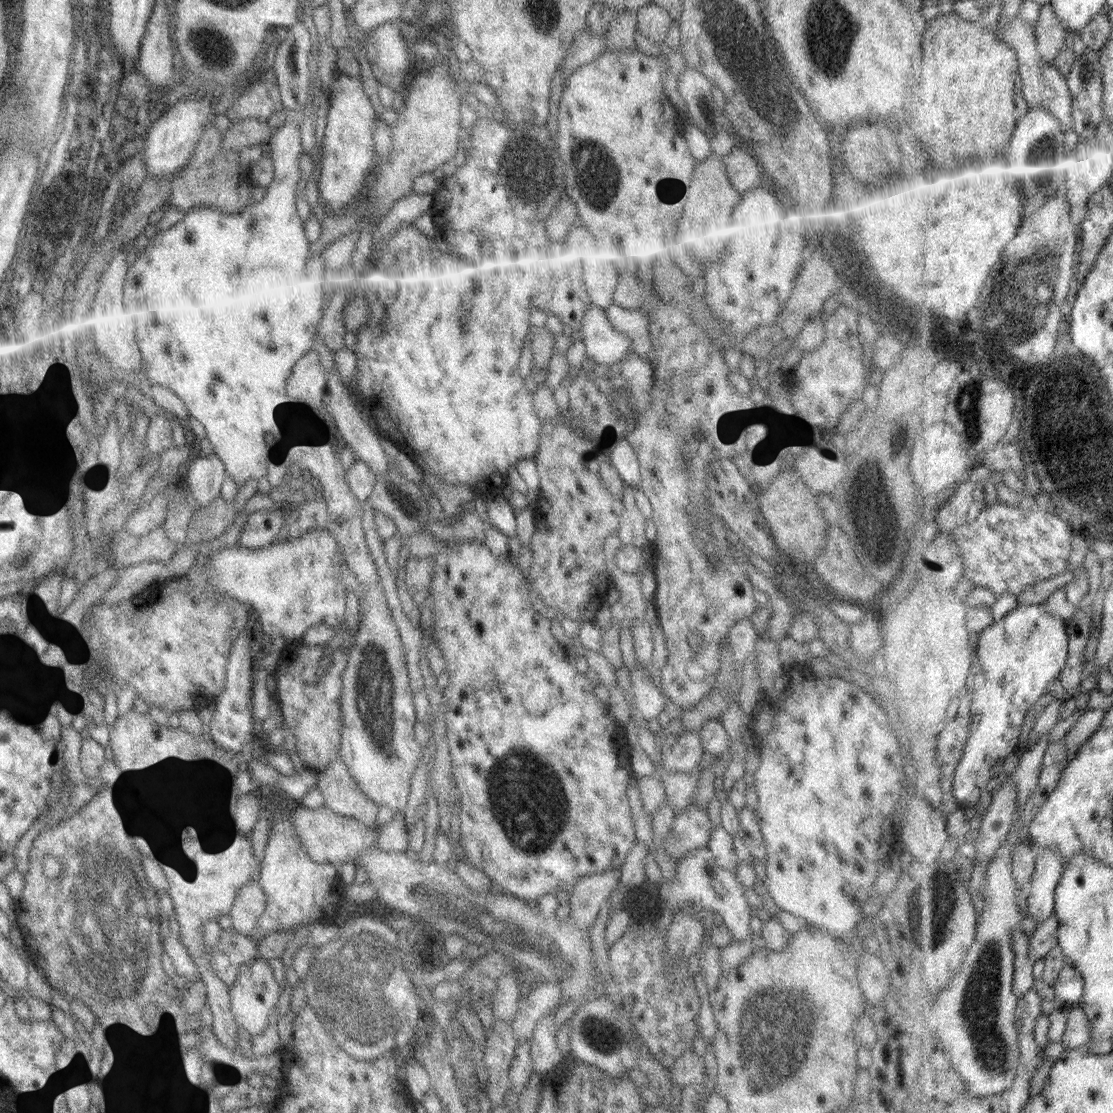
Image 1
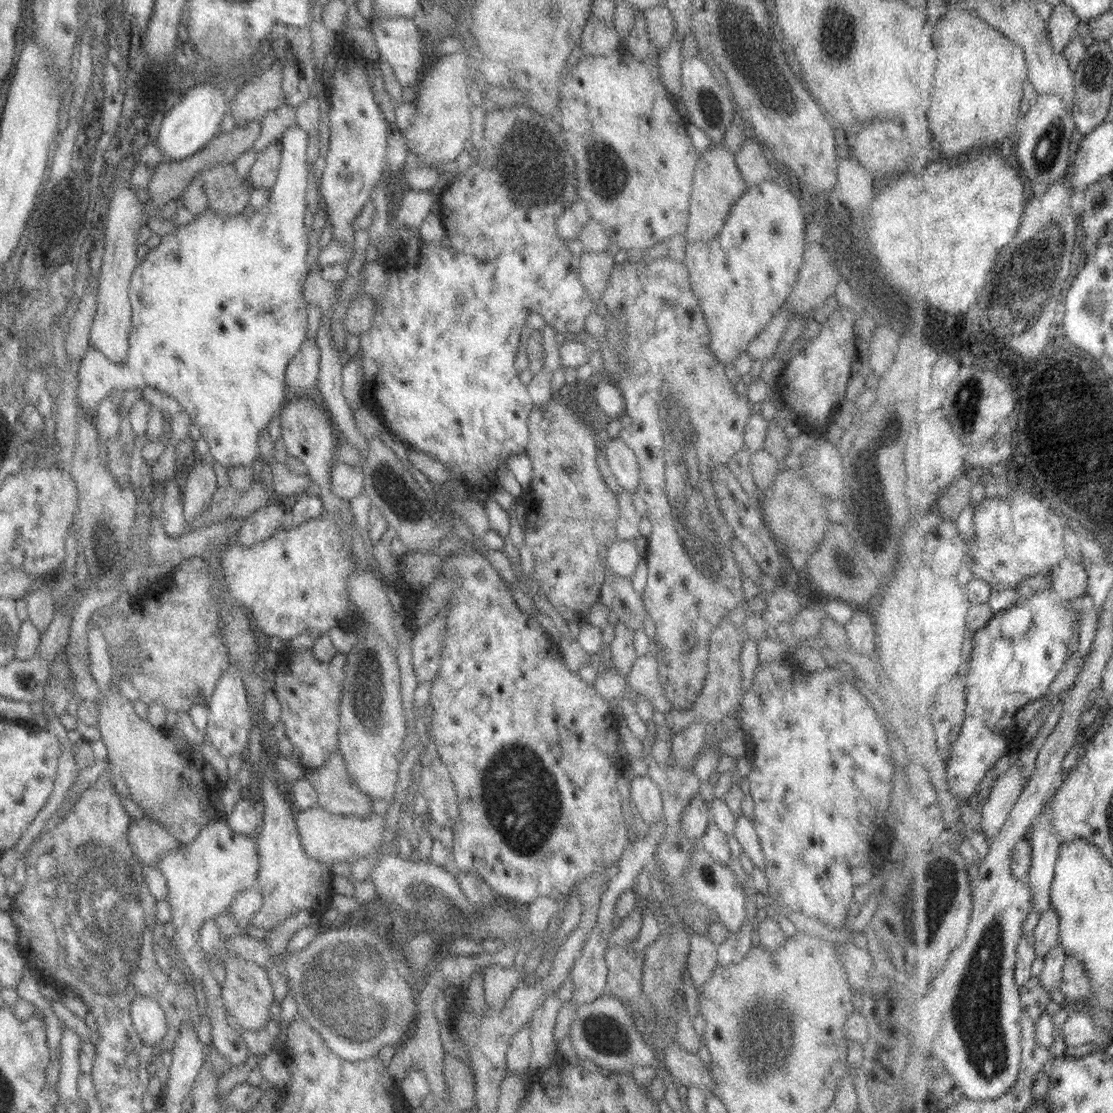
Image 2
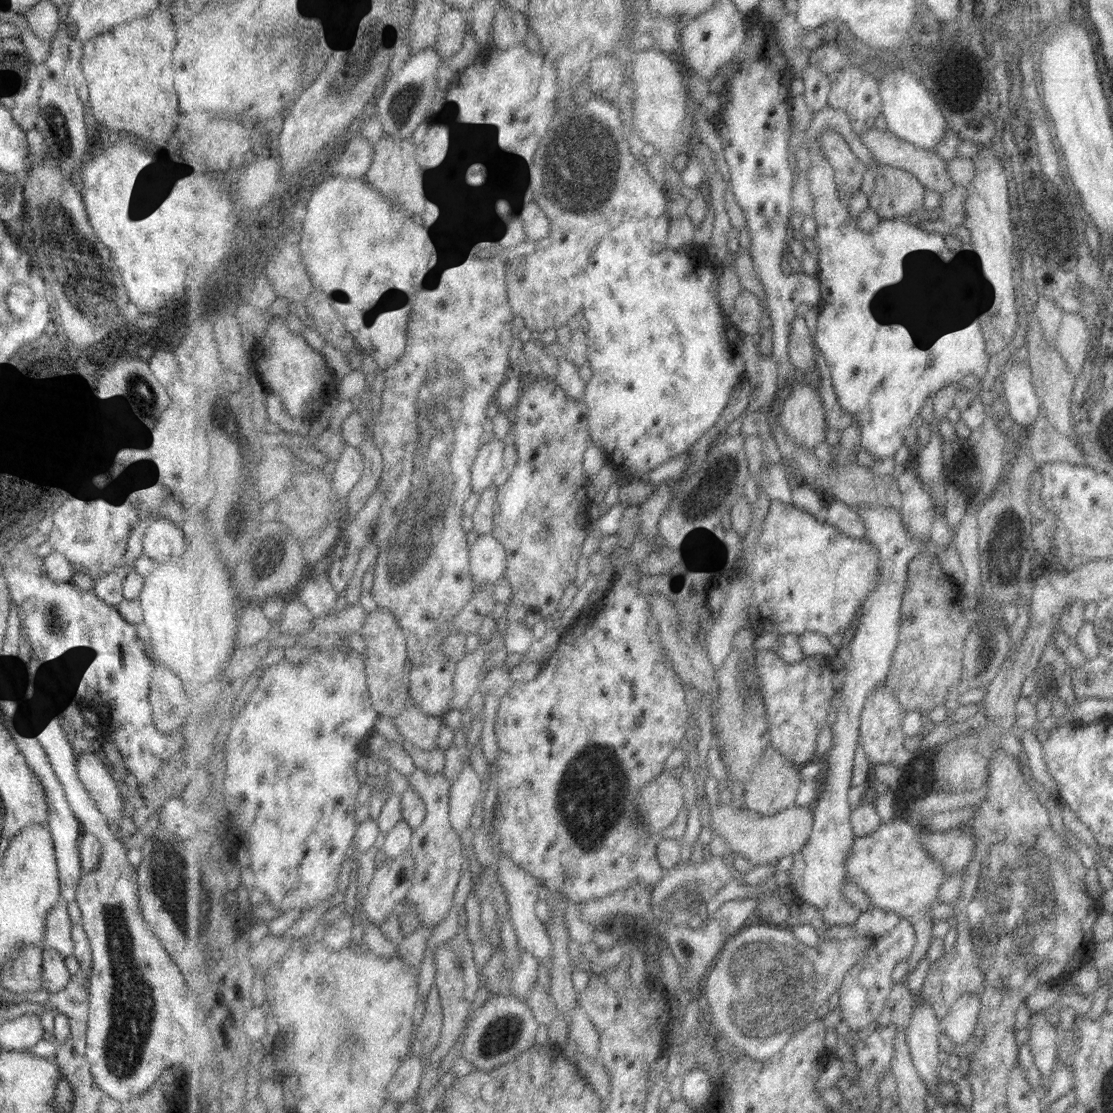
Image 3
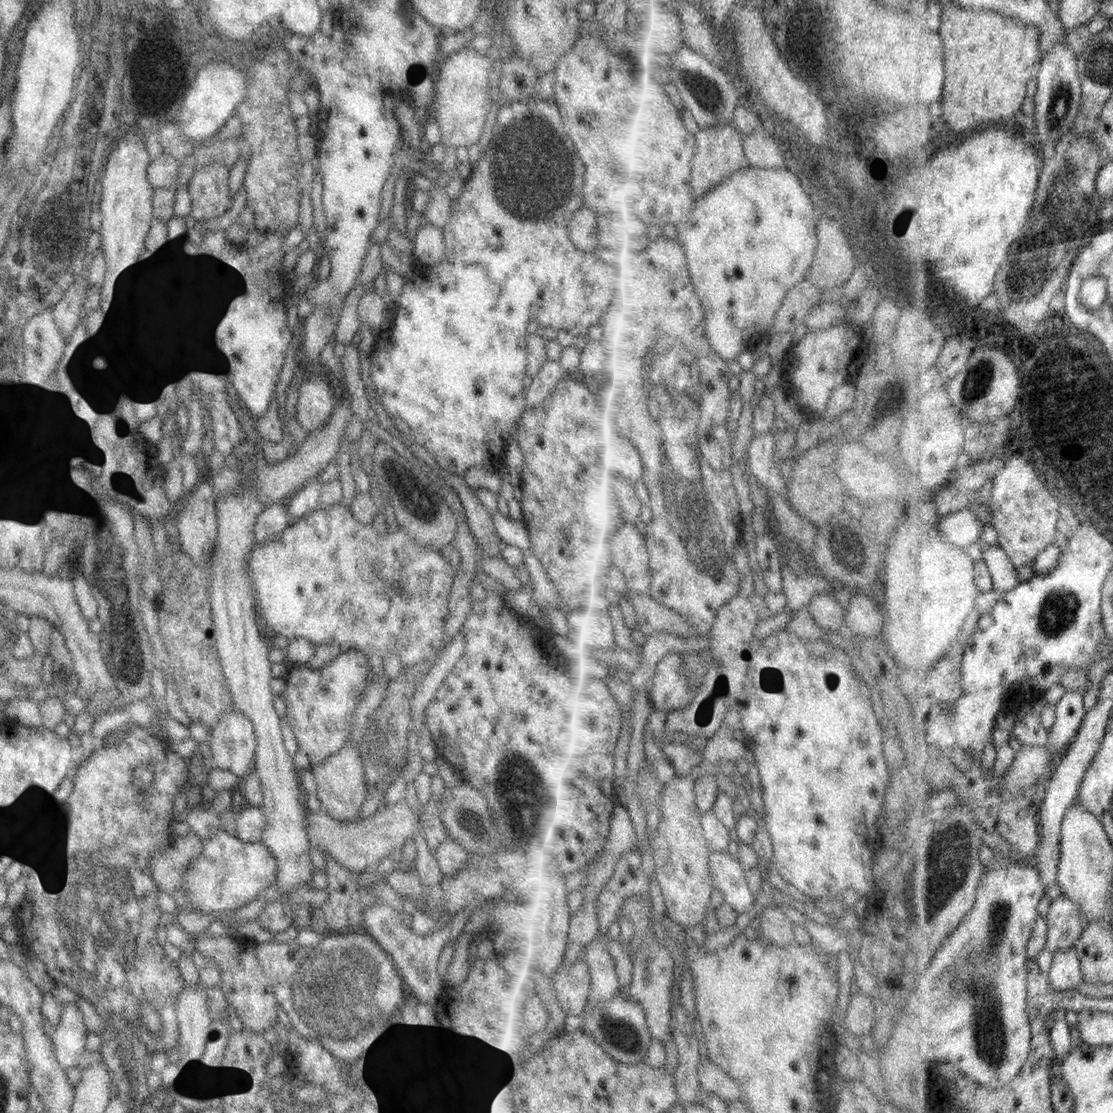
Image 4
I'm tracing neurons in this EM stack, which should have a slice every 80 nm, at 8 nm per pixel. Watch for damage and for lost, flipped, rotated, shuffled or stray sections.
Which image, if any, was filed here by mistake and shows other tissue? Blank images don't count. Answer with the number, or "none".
none

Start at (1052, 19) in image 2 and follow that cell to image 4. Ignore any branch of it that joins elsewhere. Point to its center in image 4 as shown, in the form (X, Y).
(1076, 9)

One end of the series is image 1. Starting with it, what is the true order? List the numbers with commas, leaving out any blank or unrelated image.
1, 2, 3, 4

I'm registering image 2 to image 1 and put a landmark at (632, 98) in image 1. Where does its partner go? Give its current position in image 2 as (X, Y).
(638, 97)

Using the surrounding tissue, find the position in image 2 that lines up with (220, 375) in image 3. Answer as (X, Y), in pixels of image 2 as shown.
(892, 375)

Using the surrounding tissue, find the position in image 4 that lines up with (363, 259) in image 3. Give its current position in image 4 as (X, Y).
(750, 254)

